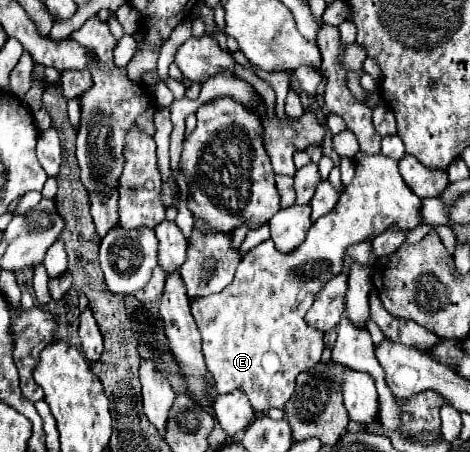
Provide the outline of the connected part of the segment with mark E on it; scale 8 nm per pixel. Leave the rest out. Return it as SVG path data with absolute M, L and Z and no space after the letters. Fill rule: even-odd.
M355 155L355 177L353 181L341 191L341 199L337 207L321 217L307 233L307 239L293 251L293 253L279 253L273 241L265 241L251 249L237 267L233 283L223 289L223 293L199 297L199 301L191 303L191 313L203 337L203 357L207 369L215 377L217 391L231 393L235 389L243 391L253 409L267 413L267 409L283 405L291 399L295 391L295 379L299 373L315 367L323 353L323 335L317 329L311 329L305 323L305 313L313 305L317 291L335 275L341 273L341 255L349 245L371 241L373 237L385 233L387 229L401 229L411 231L421 223L421 199L407 189L401 173L397 169L397 161L391 161L383 155Z

